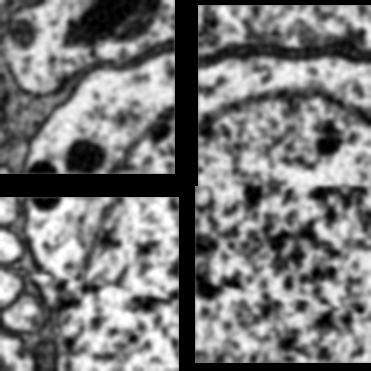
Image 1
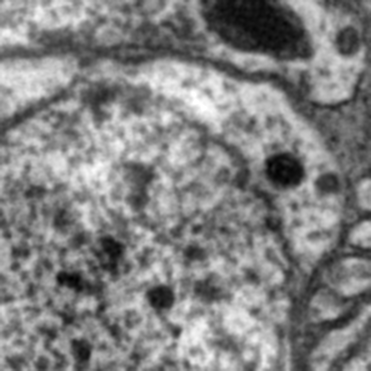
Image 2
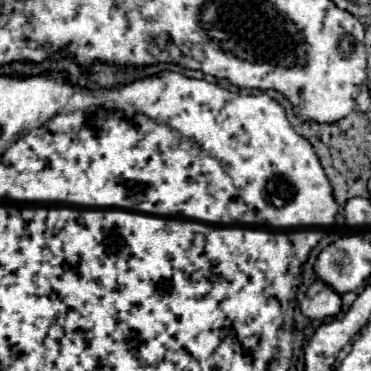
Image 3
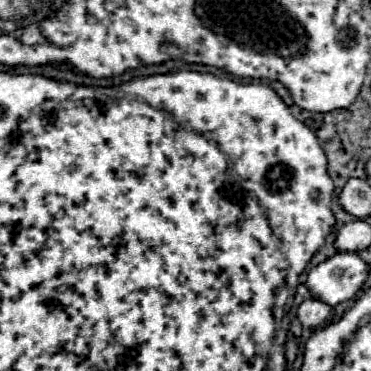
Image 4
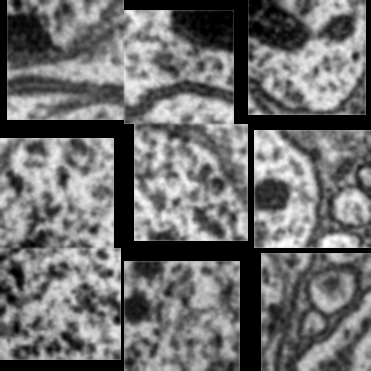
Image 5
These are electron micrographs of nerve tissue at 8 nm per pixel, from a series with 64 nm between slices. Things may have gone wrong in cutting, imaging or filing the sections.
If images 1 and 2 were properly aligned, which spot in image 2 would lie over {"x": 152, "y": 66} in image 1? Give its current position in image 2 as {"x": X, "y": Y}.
{"x": 218, "y": 76}

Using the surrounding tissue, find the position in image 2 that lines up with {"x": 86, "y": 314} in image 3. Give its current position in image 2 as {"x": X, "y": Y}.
{"x": 84, "y": 325}

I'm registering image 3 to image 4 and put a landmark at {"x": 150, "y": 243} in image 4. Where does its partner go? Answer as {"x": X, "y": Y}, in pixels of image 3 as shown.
{"x": 152, "y": 232}

